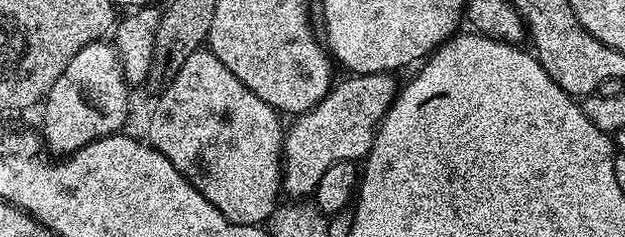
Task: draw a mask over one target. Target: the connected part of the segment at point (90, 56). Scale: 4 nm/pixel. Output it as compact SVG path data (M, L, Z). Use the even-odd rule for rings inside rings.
M104 40L88 43L70 58L66 70L58 74L58 82L50 86L42 101L44 128L42 144L53 157L67 158L95 140L119 133L128 116L128 91L124 66L115 47Z

